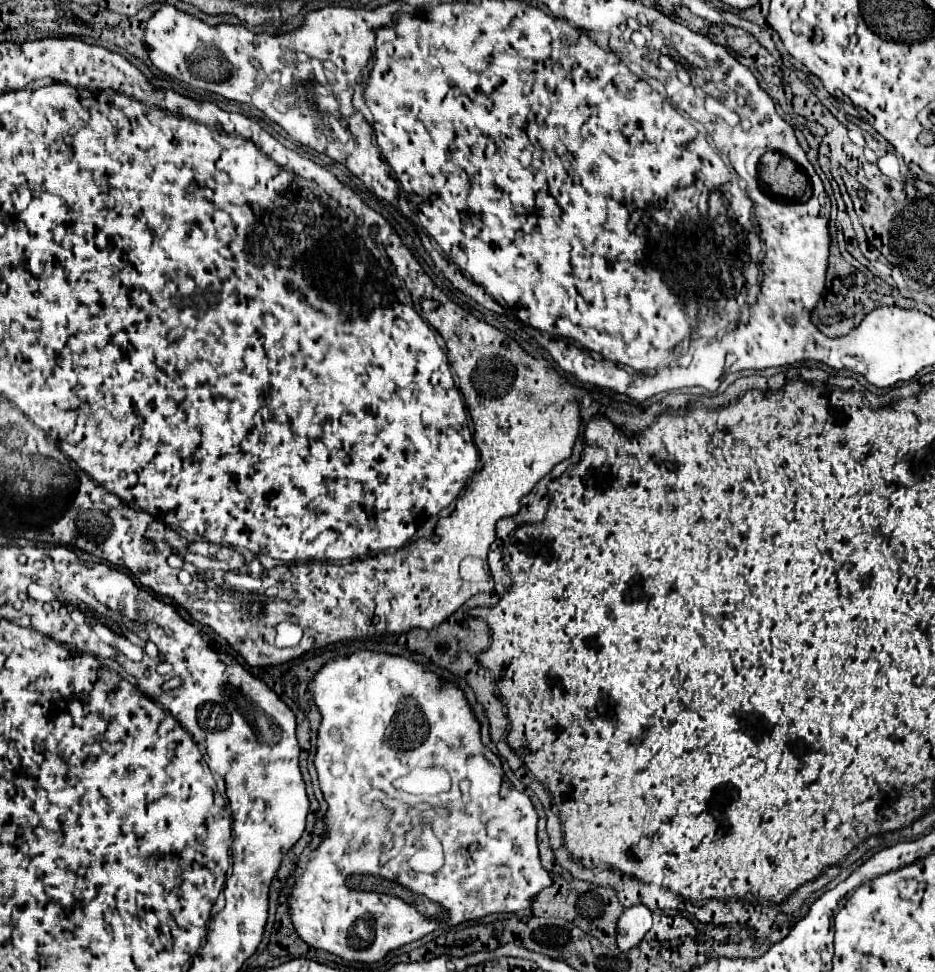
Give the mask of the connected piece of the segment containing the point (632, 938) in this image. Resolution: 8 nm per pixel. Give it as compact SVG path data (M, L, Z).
M644 905L630 907L622 913L618 921L618 947L620 951L630 951L636 947L642 937L650 931L652 927L652 913Z

